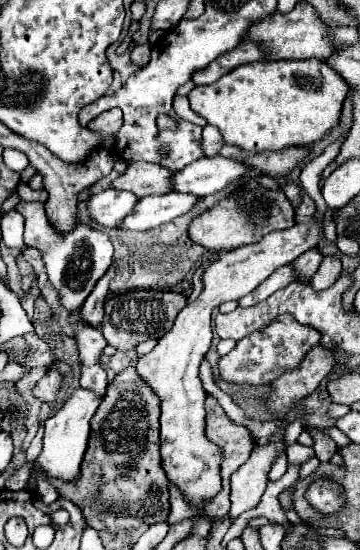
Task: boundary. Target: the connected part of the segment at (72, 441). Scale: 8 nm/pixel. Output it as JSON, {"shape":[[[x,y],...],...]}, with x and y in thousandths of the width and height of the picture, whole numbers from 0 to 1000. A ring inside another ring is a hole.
{"shape":[[[211,705],[200,720],[183,727],[183,735],[122,767],[122,811],[111,829],[94,836],[94,844],[117,847],[139,865],[167,869],[178,876],[206,876],[222,858],[222,840],[244,807],[244,785],[250,785],[250,760],[261,756],[267,742],[278,738],[283,724],[239,705]]]}

